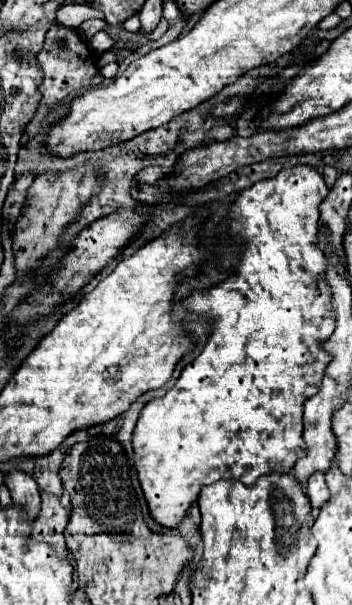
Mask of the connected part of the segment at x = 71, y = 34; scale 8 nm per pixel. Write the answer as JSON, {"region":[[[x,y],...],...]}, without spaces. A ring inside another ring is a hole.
{"region":[[[57,23],[47,31],[45,45],[43,45],[41,53],[37,55],[37,63],[39,63],[39,67],[45,73],[45,79],[43,79],[43,83],[39,87],[39,91],[43,93],[43,99],[41,99],[41,105],[37,109],[35,119],[25,127],[25,133],[29,137],[33,137],[41,129],[41,119],[47,115],[47,111],[53,109],[55,105],[59,105],[61,101],[65,101],[67,95],[75,95],[81,89],[87,89],[87,87],[93,87],[93,85],[101,85],[103,83],[103,75],[99,75],[97,61],[93,59],[93,51],[79,37],[79,31],[67,29],[67,27],[57,25]]]}

